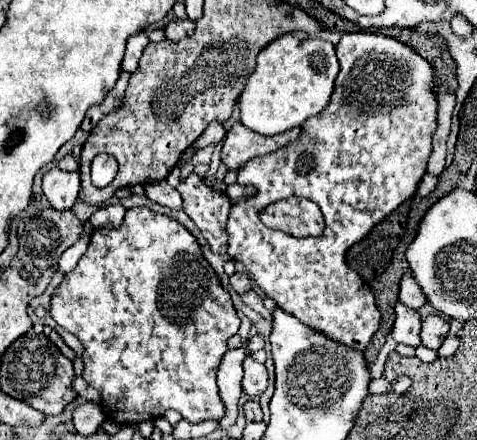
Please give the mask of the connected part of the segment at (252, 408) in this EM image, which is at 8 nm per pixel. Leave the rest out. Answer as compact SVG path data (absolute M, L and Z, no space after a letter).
M249 399L249 401L243 405L243 411L245 411L245 419L247 419L247 421L261 421L261 419L263 419L259 401L255 401L255 399Z

